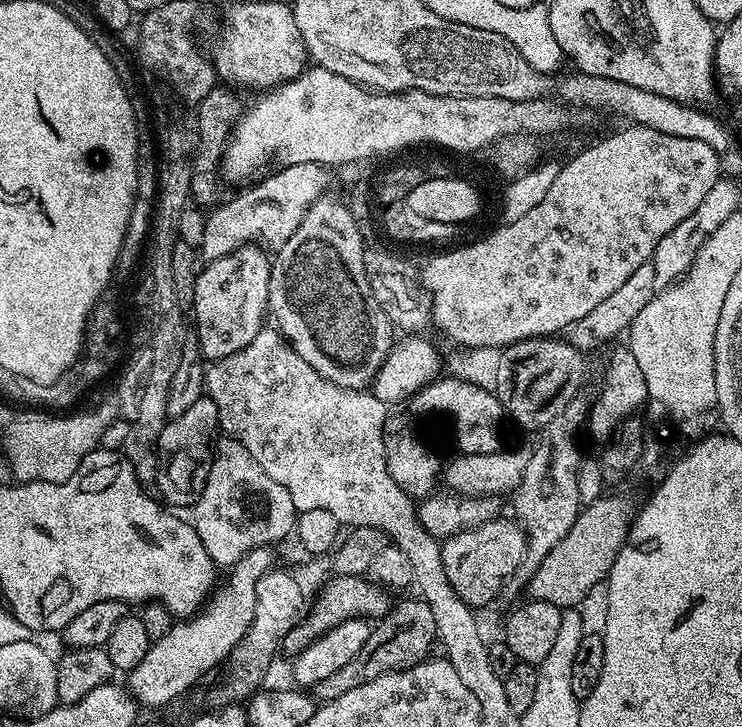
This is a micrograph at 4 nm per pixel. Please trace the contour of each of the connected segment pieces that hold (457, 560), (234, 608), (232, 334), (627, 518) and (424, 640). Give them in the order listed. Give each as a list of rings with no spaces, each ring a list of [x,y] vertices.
[[[515,519],[487,520],[476,528],[468,528],[447,537],[442,544],[442,557],[450,586],[474,610],[481,610],[515,577],[528,549],[528,538]]]
[[[271,547],[255,548],[250,550],[239,562],[231,565],[228,577],[221,579],[217,583],[210,599],[201,607],[200,611],[194,616],[181,619],[173,623],[172,629],[165,637],[158,638],[152,642],[152,645],[146,650],[146,658],[134,666],[134,670],[127,673],[126,687],[137,705],[148,708],[160,708],[163,704],[168,704],[171,700],[176,700],[183,694],[187,688],[192,688],[215,664],[223,665],[228,656],[232,653],[234,646],[250,630],[251,622],[255,614],[255,584],[267,572],[274,568],[276,556]]]
[[[246,244],[222,258],[207,261],[197,271],[190,316],[196,319],[194,335],[205,361],[230,358],[230,354],[238,354],[242,346],[250,346],[258,338],[269,315],[271,269],[269,253],[255,244]]]
[[[605,494],[592,504],[581,507],[574,526],[570,526],[566,538],[542,558],[536,573],[528,579],[526,592],[535,602],[550,602],[561,610],[583,605],[583,600],[603,585],[610,570],[626,542],[628,532],[632,529],[634,507],[620,496]]]
[[[422,598],[415,599],[404,600],[397,608],[395,605],[388,615],[373,627],[370,638],[366,638],[366,646],[362,646],[362,650],[358,650],[358,654],[354,654],[350,662],[338,666],[338,670],[334,670],[330,678],[315,681],[314,696],[317,701],[327,702],[342,698],[342,694],[358,686],[366,686],[366,682],[374,682],[374,678],[382,678],[382,674],[401,672],[429,659],[431,652],[428,651],[432,644],[434,646],[437,643],[434,613]]]

